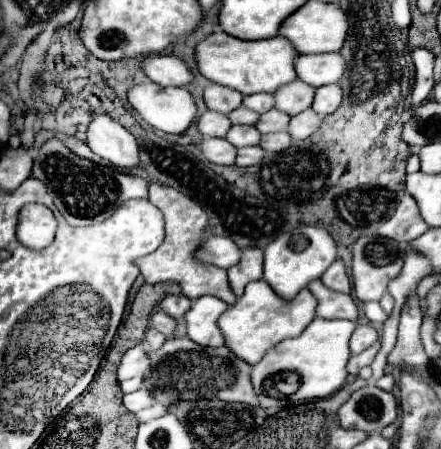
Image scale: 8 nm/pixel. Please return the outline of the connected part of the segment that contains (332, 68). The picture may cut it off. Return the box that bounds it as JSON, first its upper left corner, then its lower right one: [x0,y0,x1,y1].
[294,53,344,87]

